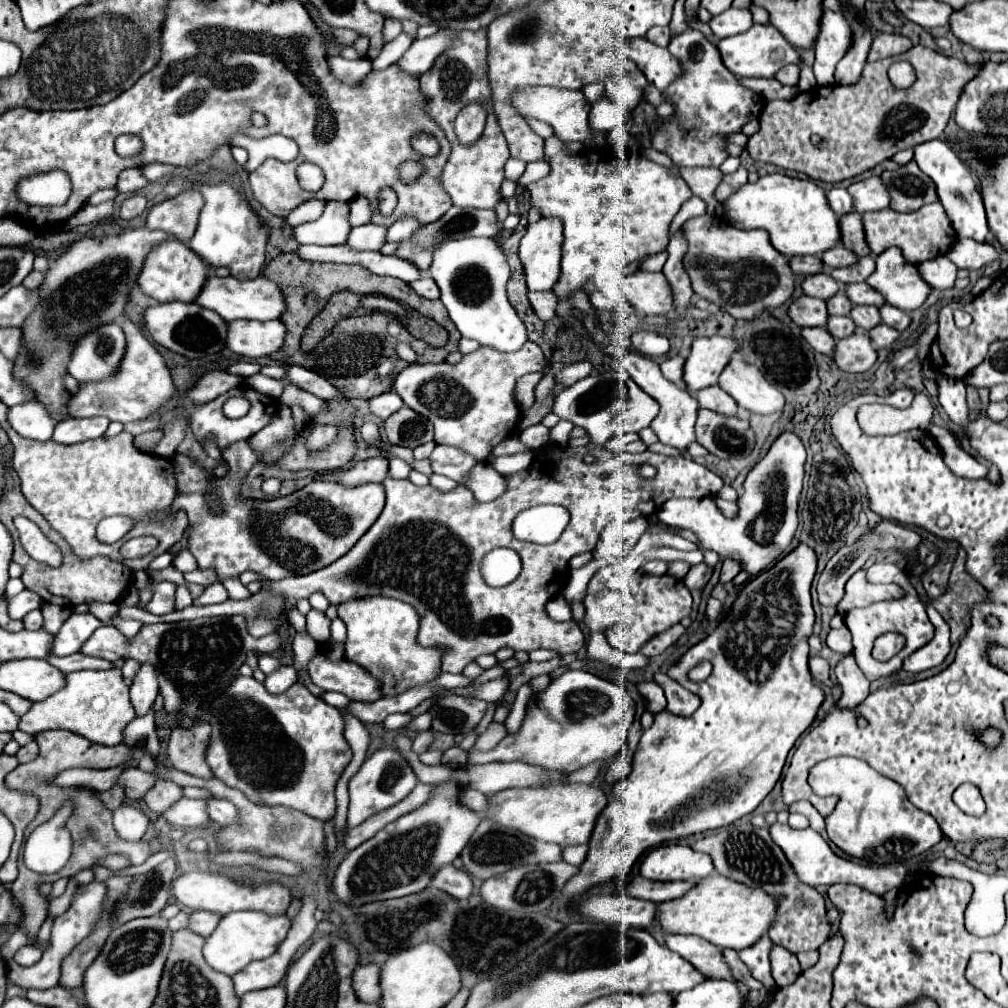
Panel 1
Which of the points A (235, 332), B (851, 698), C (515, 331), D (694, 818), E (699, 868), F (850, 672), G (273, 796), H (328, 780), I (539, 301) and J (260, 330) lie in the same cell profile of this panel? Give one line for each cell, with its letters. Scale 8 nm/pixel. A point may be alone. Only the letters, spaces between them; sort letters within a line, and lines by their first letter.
A J
B F
C
D
E
G H
I

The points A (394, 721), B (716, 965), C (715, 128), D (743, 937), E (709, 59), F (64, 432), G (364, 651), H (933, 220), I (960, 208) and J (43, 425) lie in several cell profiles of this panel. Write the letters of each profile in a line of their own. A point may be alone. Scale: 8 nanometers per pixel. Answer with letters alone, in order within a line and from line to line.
A
B
C E
D
F
G
H
I
J

